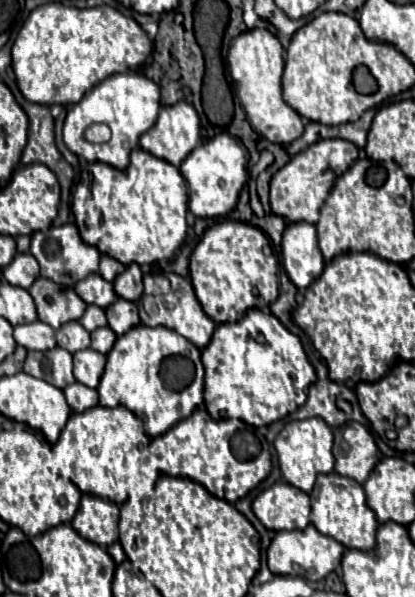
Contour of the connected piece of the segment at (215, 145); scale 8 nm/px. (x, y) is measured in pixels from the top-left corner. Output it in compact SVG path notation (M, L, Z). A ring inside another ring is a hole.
M227 131L217 133L215 137L197 145L179 167L189 187L189 211L195 217L219 217L231 213L237 205L243 185L249 179L247 161L249 161L247 151Z

